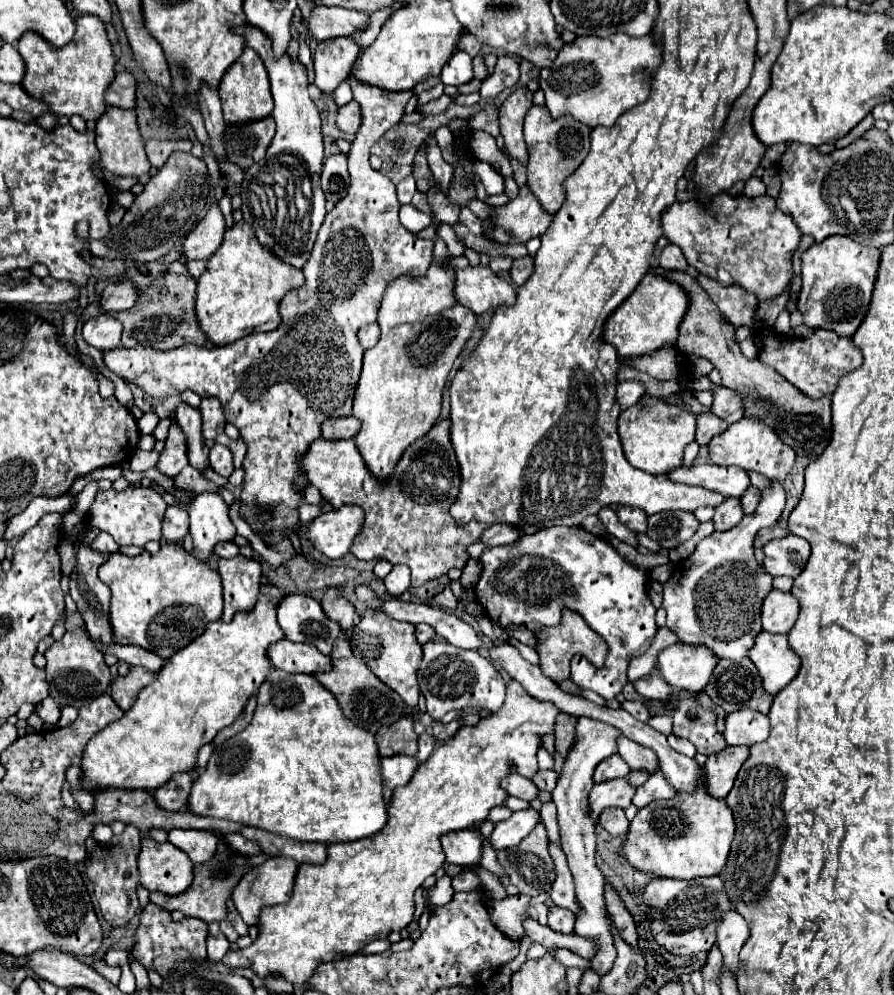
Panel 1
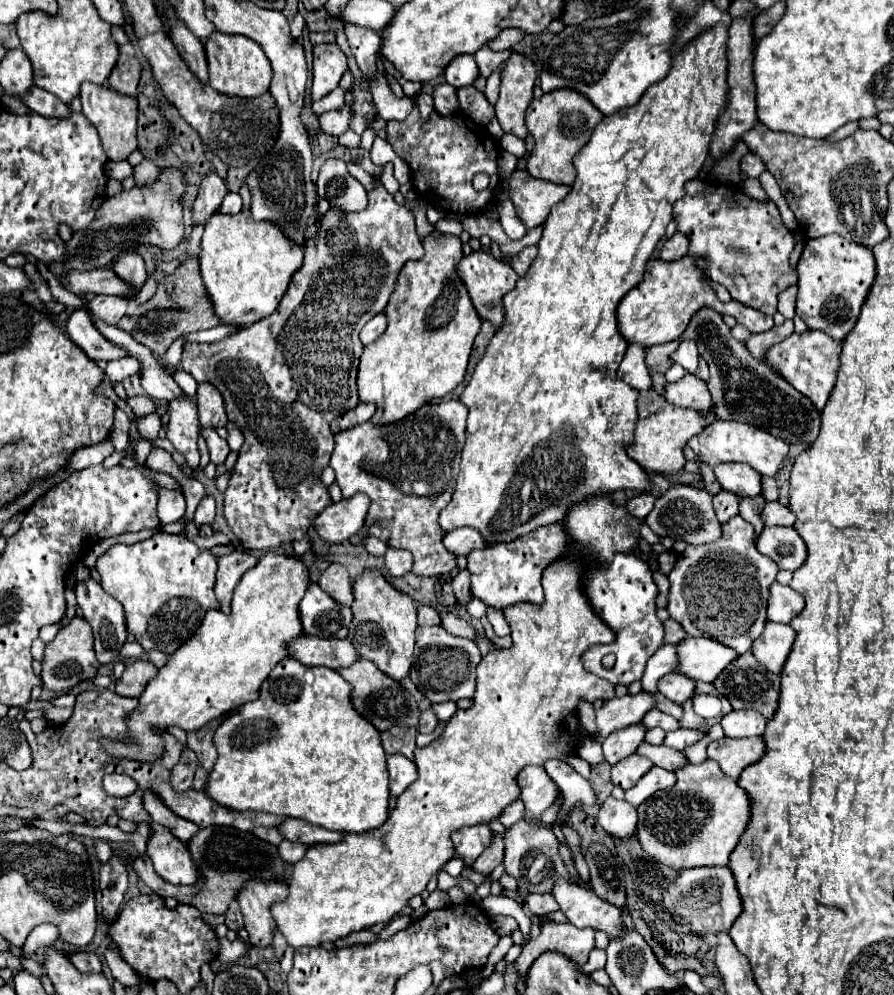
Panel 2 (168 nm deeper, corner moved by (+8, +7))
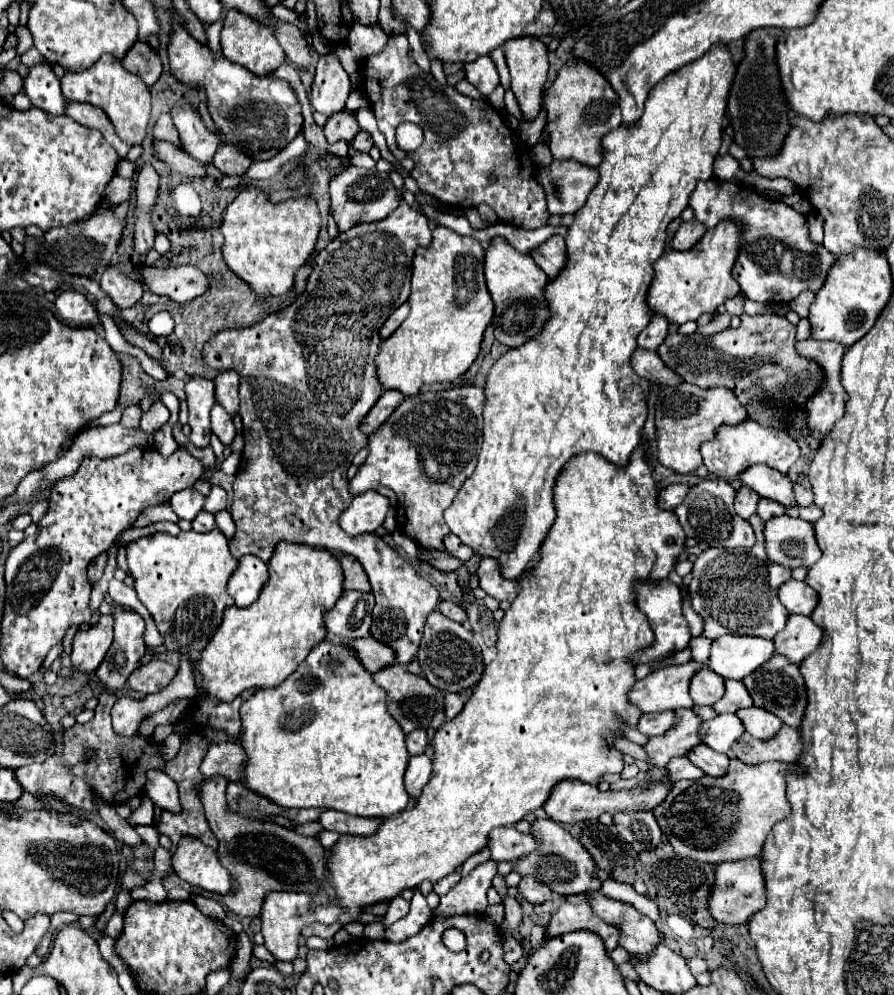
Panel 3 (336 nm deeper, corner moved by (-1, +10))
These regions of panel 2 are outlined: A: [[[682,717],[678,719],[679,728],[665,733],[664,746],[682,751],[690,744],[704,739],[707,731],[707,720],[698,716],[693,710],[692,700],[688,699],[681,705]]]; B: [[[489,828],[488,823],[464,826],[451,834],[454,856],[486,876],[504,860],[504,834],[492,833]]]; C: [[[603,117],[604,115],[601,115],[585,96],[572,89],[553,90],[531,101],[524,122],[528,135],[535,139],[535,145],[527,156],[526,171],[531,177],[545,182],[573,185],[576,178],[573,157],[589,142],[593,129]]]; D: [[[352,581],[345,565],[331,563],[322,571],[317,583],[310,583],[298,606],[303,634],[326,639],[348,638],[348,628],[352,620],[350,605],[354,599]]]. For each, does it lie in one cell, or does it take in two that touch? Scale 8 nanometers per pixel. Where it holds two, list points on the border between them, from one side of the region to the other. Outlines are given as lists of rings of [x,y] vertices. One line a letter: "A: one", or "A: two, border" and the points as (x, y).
A: two, border (679, 727), (688, 727), (706, 732)
B: two, border (492, 833), (492, 838), (472, 863), (472, 866)
C: one
D: two, border (315, 583), (339, 603), (349, 606)

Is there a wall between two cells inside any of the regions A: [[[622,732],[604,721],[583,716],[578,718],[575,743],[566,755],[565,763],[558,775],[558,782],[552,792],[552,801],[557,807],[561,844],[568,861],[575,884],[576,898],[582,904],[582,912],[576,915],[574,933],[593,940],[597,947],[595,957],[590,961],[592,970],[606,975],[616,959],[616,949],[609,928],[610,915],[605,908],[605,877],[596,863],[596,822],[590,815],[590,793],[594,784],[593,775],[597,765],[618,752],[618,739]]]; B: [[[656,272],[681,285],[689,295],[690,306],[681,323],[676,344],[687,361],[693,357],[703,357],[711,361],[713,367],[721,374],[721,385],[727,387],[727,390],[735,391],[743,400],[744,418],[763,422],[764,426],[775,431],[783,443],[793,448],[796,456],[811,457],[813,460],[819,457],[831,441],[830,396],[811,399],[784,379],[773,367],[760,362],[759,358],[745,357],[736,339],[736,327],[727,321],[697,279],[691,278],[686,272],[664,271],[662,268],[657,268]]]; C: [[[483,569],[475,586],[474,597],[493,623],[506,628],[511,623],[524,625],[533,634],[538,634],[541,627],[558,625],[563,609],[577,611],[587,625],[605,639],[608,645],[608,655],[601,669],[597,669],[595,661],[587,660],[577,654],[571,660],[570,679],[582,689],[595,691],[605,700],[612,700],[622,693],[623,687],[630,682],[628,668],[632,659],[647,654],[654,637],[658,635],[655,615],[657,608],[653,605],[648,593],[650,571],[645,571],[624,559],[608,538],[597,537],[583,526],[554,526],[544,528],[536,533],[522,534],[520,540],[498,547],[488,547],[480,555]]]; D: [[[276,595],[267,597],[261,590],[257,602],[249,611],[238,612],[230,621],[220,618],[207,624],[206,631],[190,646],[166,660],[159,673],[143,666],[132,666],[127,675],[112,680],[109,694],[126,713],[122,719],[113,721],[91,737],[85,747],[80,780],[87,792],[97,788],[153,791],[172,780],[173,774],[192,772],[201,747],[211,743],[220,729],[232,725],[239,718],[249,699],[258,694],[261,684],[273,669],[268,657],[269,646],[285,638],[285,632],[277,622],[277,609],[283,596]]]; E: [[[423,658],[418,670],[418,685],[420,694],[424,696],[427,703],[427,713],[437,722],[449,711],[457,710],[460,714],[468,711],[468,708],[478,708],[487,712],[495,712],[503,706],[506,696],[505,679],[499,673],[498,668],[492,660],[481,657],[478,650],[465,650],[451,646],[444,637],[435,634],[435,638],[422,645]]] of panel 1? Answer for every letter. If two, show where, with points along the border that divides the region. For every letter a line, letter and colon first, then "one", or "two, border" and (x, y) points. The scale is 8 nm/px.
A: one
B: one
C: one
D: two, border (156, 673), (153, 682), (136, 696), (134, 703), (126, 712)
E: one

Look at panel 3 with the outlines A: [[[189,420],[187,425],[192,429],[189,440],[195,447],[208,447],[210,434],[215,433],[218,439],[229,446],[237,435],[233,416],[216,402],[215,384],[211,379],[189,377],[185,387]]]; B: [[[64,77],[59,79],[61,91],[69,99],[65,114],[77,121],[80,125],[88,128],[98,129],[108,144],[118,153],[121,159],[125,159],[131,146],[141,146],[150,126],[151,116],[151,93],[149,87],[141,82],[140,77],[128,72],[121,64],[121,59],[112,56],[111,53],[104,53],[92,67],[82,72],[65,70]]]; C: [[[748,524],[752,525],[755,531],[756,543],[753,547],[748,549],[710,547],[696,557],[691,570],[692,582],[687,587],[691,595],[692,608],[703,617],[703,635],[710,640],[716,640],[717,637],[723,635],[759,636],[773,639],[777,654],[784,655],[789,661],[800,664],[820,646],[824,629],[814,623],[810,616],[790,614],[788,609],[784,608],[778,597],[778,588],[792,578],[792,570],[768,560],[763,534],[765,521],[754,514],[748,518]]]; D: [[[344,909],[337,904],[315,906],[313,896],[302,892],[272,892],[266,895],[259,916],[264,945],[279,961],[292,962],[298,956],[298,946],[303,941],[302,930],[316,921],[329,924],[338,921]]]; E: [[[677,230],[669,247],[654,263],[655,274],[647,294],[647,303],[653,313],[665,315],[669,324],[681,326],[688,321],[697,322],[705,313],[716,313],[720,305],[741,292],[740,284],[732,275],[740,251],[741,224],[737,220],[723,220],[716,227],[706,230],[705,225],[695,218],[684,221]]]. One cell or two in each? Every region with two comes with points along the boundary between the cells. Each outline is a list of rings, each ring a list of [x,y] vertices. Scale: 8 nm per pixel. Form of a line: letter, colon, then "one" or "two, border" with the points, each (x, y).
A: two, border (215, 401), (210, 409), (211, 431)
B: two, border (69, 100), (89, 102), (99, 106), (114, 127), (116, 134), (130, 146)
C: two, border (791, 614), (787, 617), (783, 628), (772, 638)
D: one
E: two, border (706, 230), (690, 248), (678, 250), (669, 247)

